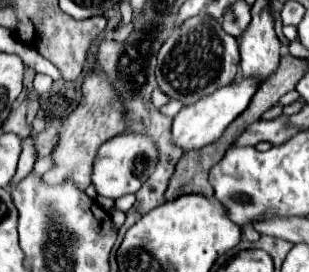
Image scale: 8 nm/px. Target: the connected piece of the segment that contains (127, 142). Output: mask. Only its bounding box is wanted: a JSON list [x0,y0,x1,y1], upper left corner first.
[92,133,158,199]

